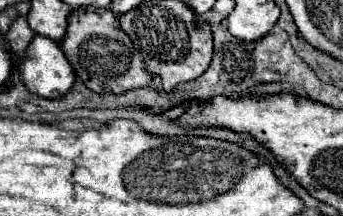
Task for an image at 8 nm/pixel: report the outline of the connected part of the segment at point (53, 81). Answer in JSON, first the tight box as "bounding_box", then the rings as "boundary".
{"bounding_box":[18,36,74,98],"boundary":[[[34,36],[24,60],[18,66],[24,86],[42,98],[60,98],[74,84],[74,70],[62,54],[58,42],[46,36]]]}

